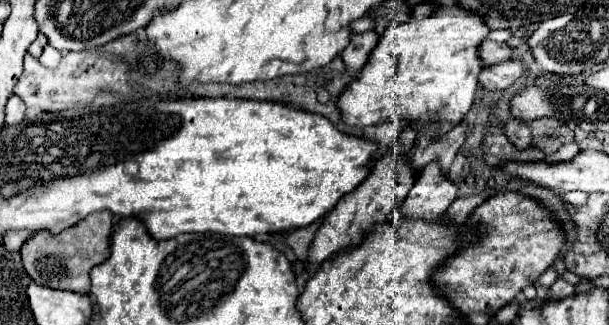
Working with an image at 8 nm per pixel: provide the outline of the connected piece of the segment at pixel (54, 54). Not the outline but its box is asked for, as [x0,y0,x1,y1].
[39,45,63,69]

